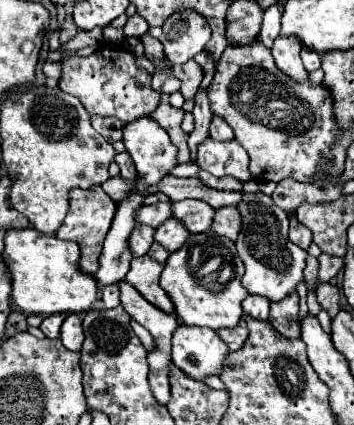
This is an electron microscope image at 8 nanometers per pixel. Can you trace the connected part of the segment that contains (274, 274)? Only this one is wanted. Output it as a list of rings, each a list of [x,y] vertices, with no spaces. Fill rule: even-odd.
[[[243,192],[243,204],[237,204],[237,210],[243,220],[243,232],[239,232],[235,240],[237,254],[245,264],[243,286],[247,292],[265,296],[271,302],[289,296],[303,278],[307,252],[287,238],[287,214],[263,192]]]

